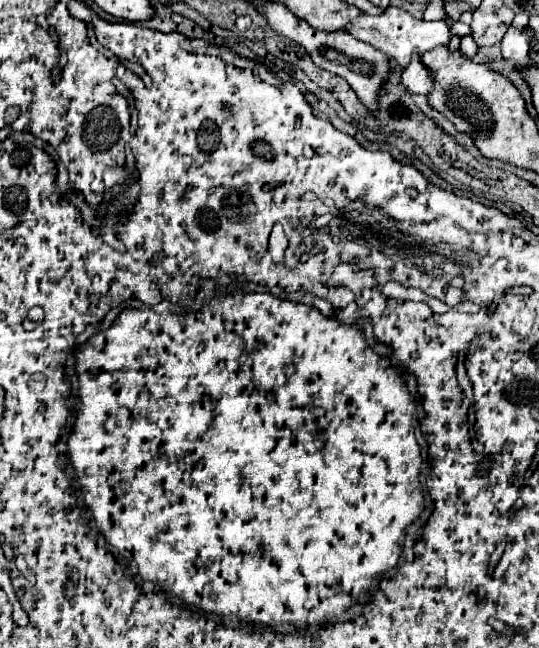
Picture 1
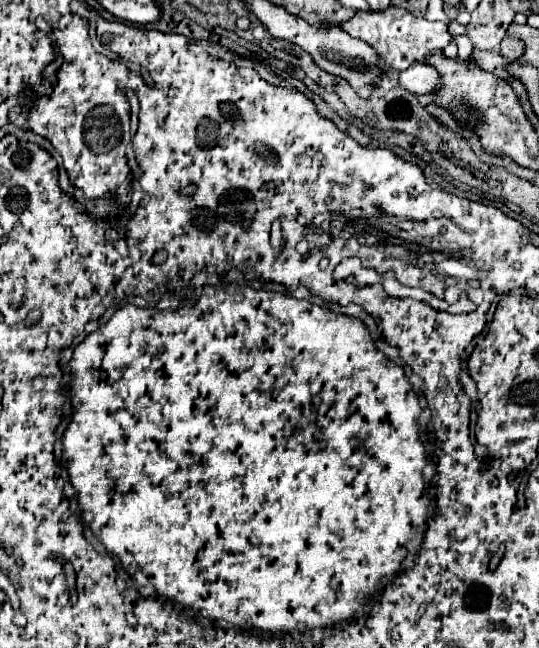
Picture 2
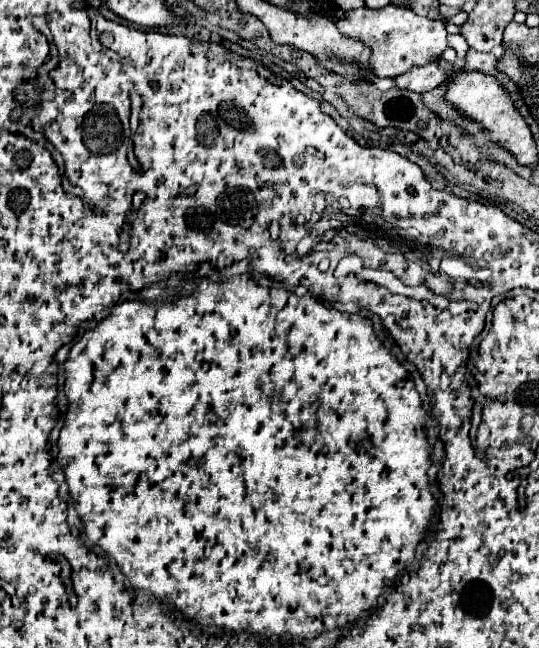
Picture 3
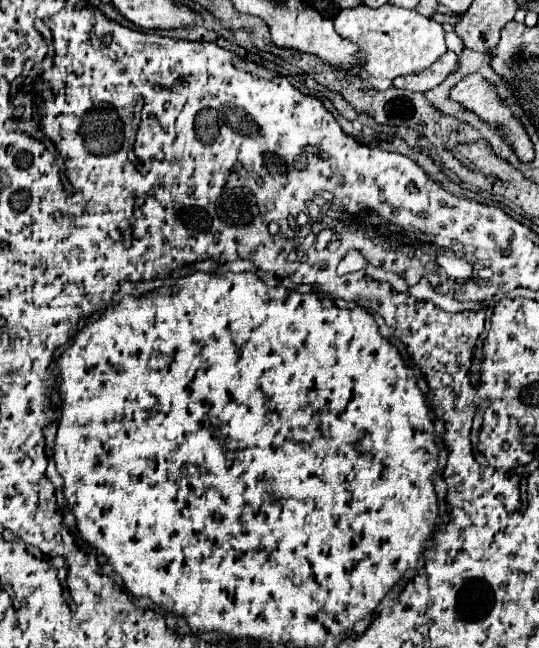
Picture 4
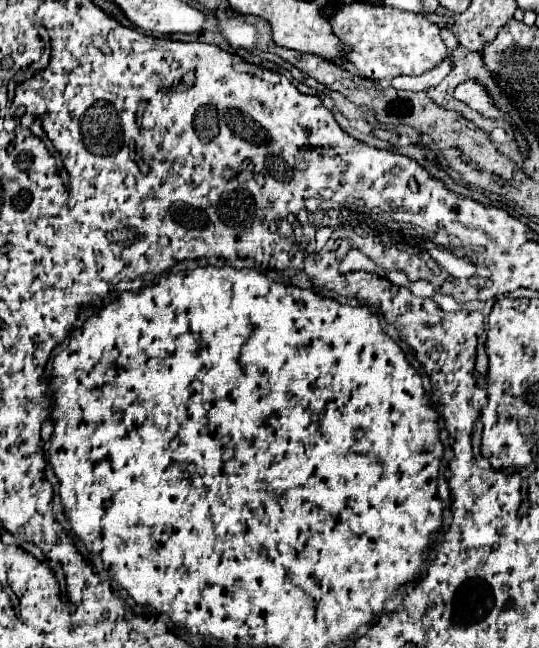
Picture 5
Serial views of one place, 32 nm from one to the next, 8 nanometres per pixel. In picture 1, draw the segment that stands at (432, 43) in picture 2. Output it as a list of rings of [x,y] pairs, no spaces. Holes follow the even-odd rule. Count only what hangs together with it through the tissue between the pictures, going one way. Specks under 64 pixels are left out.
[[[386,8],[384,14],[380,16],[368,16],[368,14],[362,14],[358,16],[350,26],[348,26],[348,32],[356,38],[360,38],[362,42],[382,50],[396,66],[402,66],[406,68],[410,58],[412,58],[412,52],[418,50],[418,54],[426,52],[428,48],[434,48],[438,44],[448,44],[450,42],[450,28],[446,26],[446,22],[438,20],[438,22],[428,22],[428,20],[416,20],[412,18],[406,10],[402,8]]]

